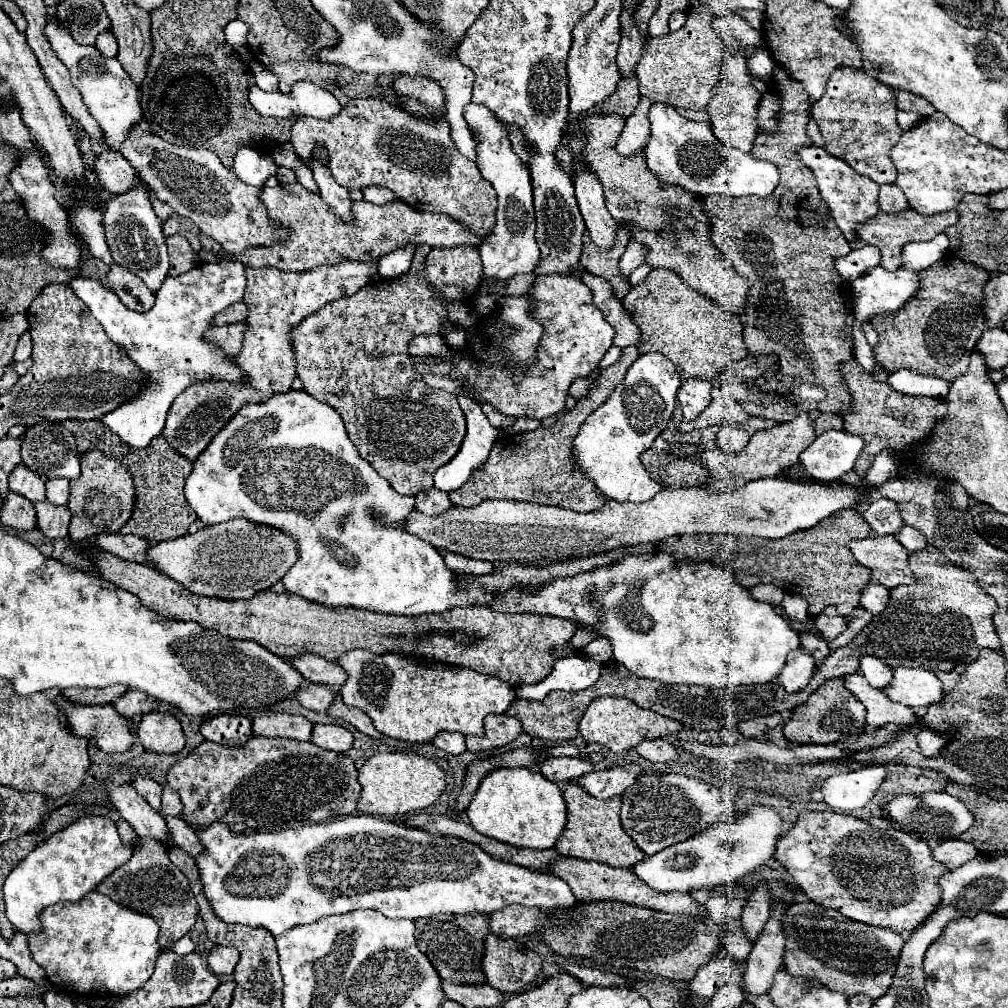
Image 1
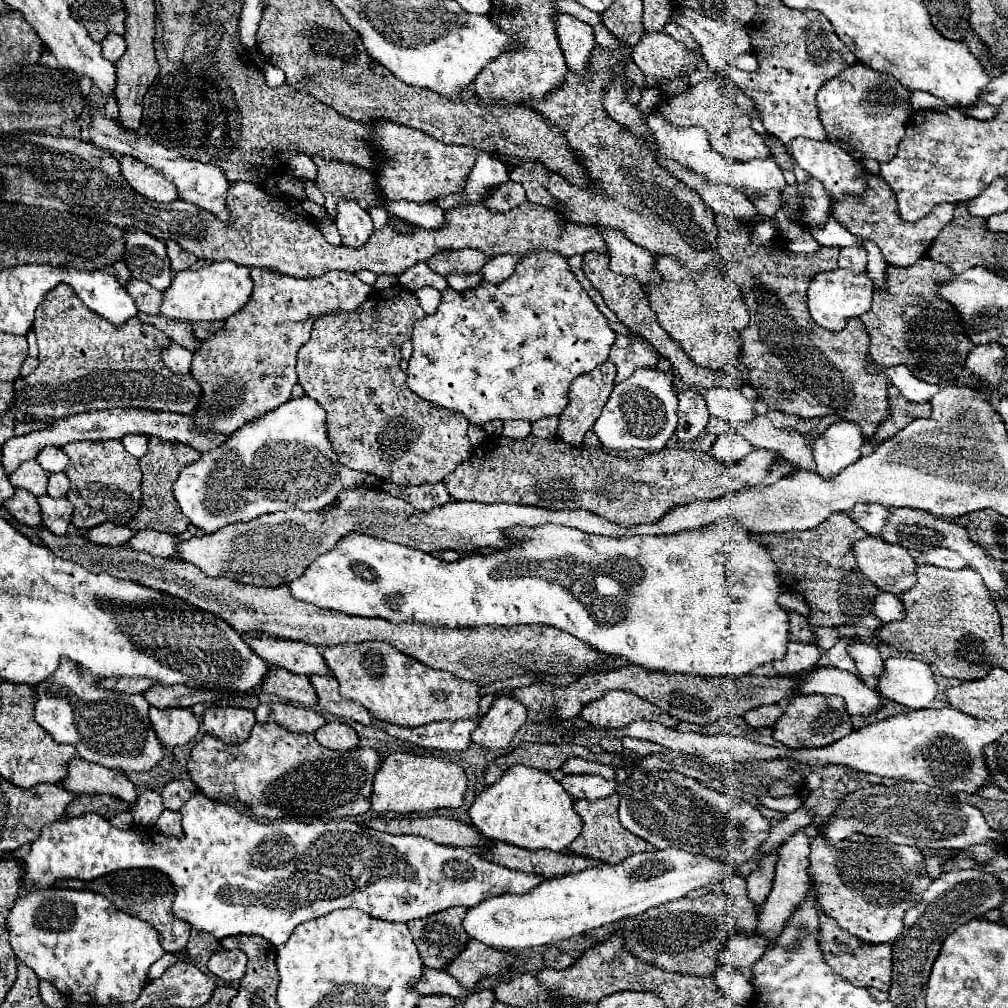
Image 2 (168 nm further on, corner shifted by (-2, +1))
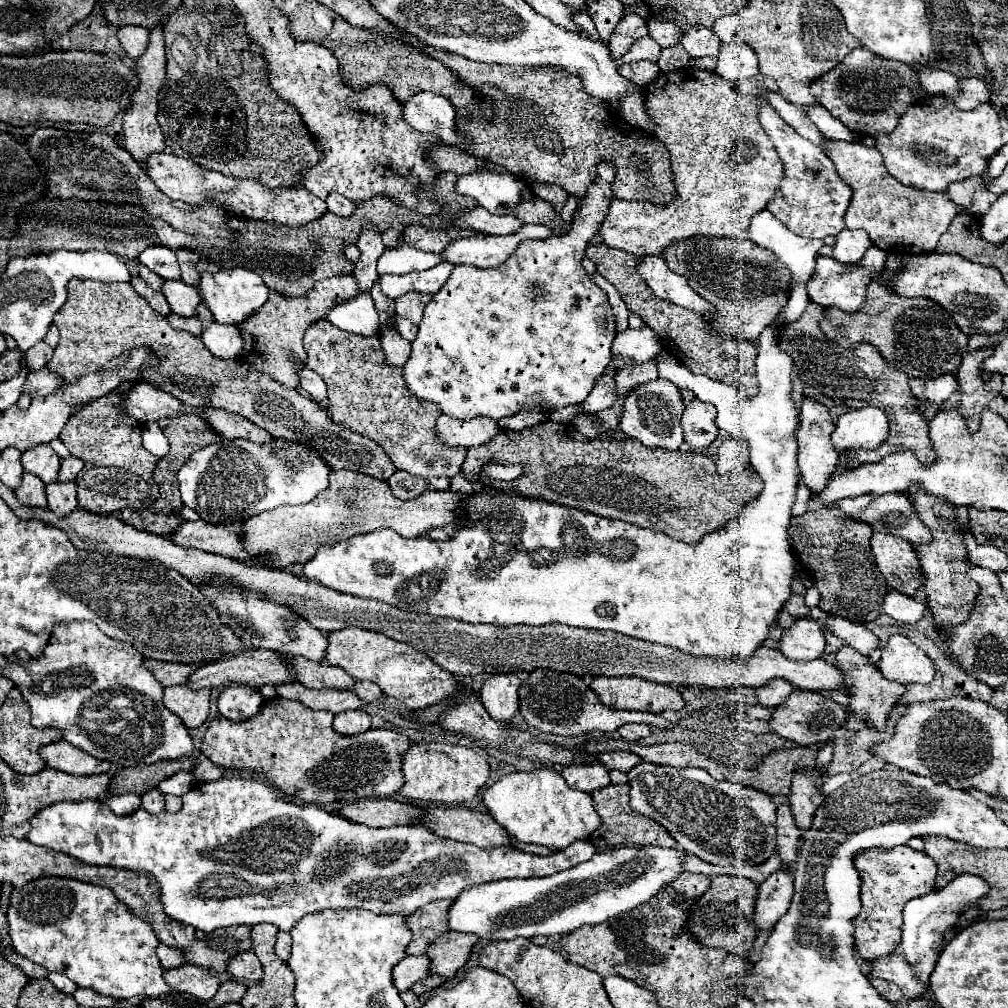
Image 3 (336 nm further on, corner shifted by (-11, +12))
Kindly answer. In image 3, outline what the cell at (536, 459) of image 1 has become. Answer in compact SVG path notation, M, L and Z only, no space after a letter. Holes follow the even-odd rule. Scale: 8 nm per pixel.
M551 420L541 422L539 426L523 428L521 432L501 430L491 442L469 448L467 458L461 466L461 476L469 482L483 482L499 490L517 490L523 496L535 496L535 498L543 498L547 502L555 502L561 506L587 510L603 518L623 520L629 524L637 524L641 528L653 528L675 540L683 540L689 544L699 542L705 534L725 526L731 518L737 518L739 510L743 510L743 506L751 498L755 498L755 494L763 488L763 480L753 468L733 470L721 476L715 468L715 458L707 454L647 448L639 440L633 440L633 438L625 438L625 440L603 440L603 438L589 440L585 436L577 438L577 432L569 424L555 424ZM489 462L497 462L503 466L519 464L523 468L523 474L515 478L513 482L485 478L481 470Z

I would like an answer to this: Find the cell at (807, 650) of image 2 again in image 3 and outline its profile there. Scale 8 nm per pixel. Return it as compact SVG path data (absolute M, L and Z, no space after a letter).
M811 618L795 620L791 628L783 630L779 650L797 662L811 662L819 658L825 650L825 634L819 624Z

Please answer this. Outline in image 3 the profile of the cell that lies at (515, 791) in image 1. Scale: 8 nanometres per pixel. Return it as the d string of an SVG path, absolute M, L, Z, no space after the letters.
M545 766L503 776L485 790L483 802L493 820L507 828L513 838L527 844L541 844L549 850L563 850L575 840L589 838L601 822L591 796L569 788L557 770Z

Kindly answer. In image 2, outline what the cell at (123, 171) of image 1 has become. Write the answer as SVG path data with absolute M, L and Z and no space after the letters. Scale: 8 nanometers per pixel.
M126 155L120 161L120 169L122 169L122 175L126 177L126 181L140 195L144 195L152 201L158 201L158 203L170 203L170 201L178 199L174 183L168 181L166 177L162 177L162 173L158 173L156 169L142 165L142 161Z

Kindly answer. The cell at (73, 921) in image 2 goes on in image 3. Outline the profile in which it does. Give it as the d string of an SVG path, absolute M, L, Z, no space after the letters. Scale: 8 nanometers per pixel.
M39 878L27 886L13 888L9 906L9 934L13 940L13 950L41 966L49 972L61 972L71 978L79 988L91 988L99 994L113 998L133 998L133 996L161 996L173 994L163 980L163 968L155 956L161 944L151 924L135 916L123 902L111 894L107 886L87 884L71 878Z

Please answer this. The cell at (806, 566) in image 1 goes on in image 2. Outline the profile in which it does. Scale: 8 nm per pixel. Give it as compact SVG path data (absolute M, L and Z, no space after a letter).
M834 513L830 515L822 525L818 525L818 529L810 529L806 533L770 533L770 535L760 535L756 539L760 539L764 543L764 547L770 551L774 563L780 569L780 581L784 583L784 587L788 591L800 593L806 597L808 605L810 605L810 615L807 621L812 627L818 625L830 625L830 627L838 627L838 625L860 625L862 619L872 611L874 605L874 597L878 595L878 587L874 583L868 581L868 577L858 569L856 559L854 559L854 541L864 539L868 533L864 529L860 529L858 525L854 525L854 521L850 521L850 517L846 513Z

